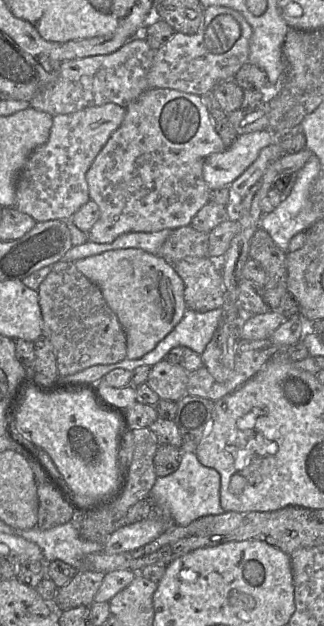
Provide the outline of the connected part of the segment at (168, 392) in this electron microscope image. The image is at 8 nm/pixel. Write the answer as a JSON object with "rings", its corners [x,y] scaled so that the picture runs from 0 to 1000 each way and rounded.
{"rings":[[[500,575],[463,586],[448,613],[494,639],[546,642],[574,631],[583,599],[565,586]]]}

